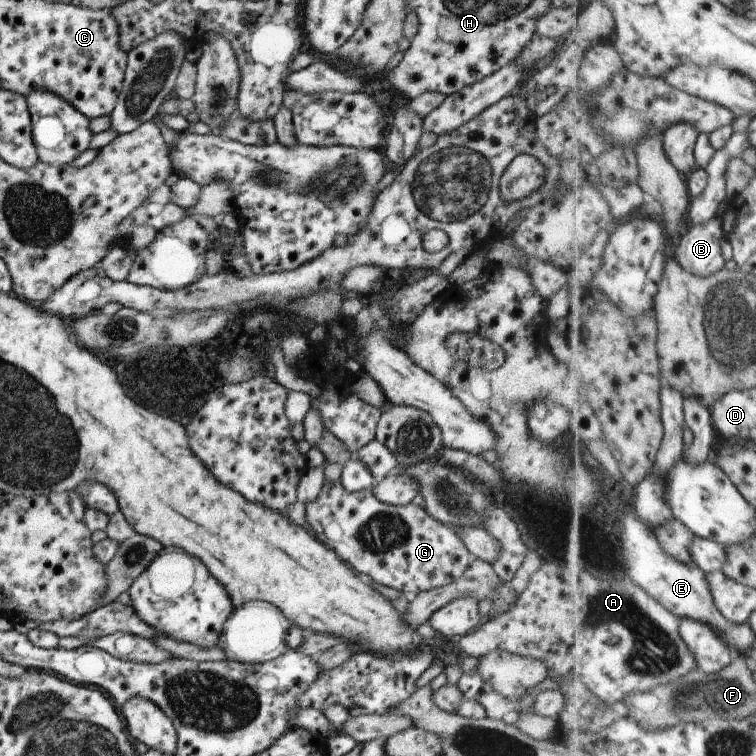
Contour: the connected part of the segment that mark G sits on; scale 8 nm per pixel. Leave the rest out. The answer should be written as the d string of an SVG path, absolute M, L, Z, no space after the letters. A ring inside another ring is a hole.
M340 480L334 483L324 481L319 494L311 502L305 503L303 509L308 530L344 563L369 576L375 584L401 590L407 597L449 584L461 576L472 560L471 554L455 532L426 514L423 506L412 503L385 504L375 498L371 488L349 492Z

